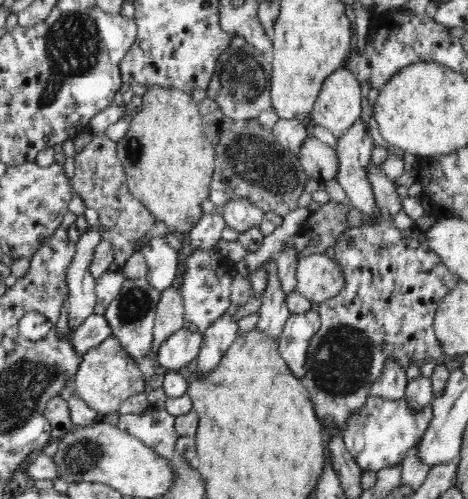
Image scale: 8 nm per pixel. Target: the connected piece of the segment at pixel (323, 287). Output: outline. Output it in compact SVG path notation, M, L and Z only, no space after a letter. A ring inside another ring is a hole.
M311 253L298 261L296 291L309 302L329 301L345 290L345 286L344 270L326 253Z

